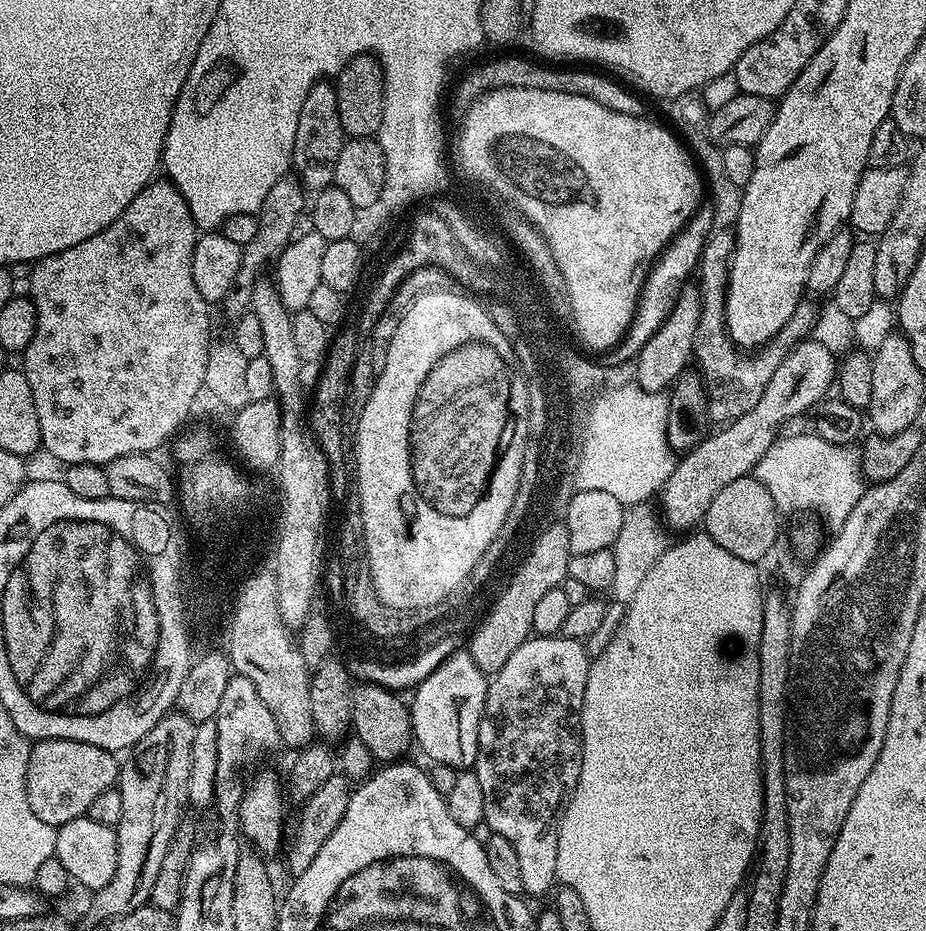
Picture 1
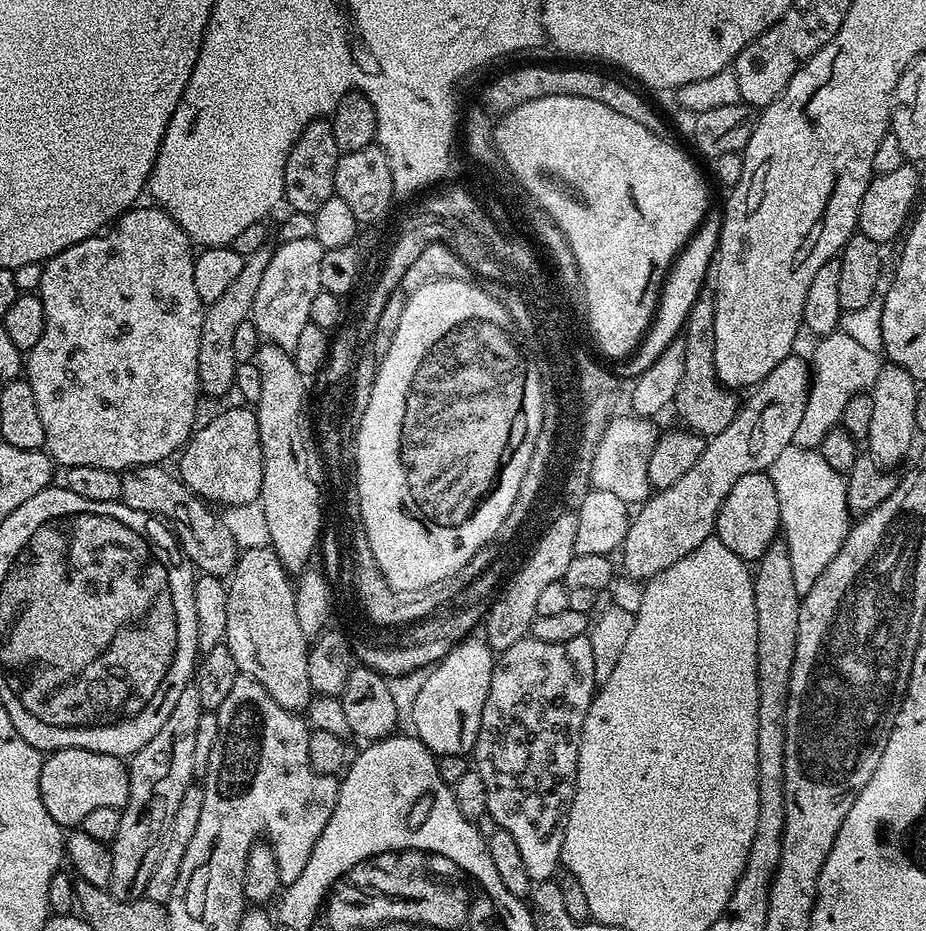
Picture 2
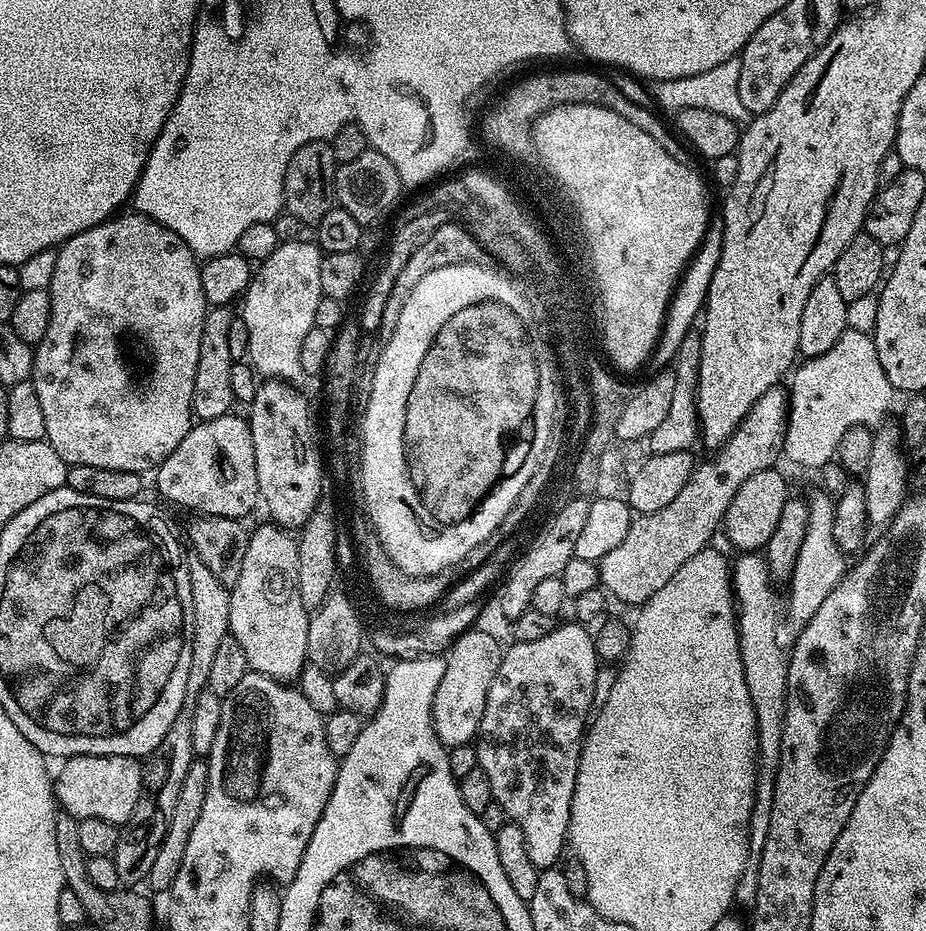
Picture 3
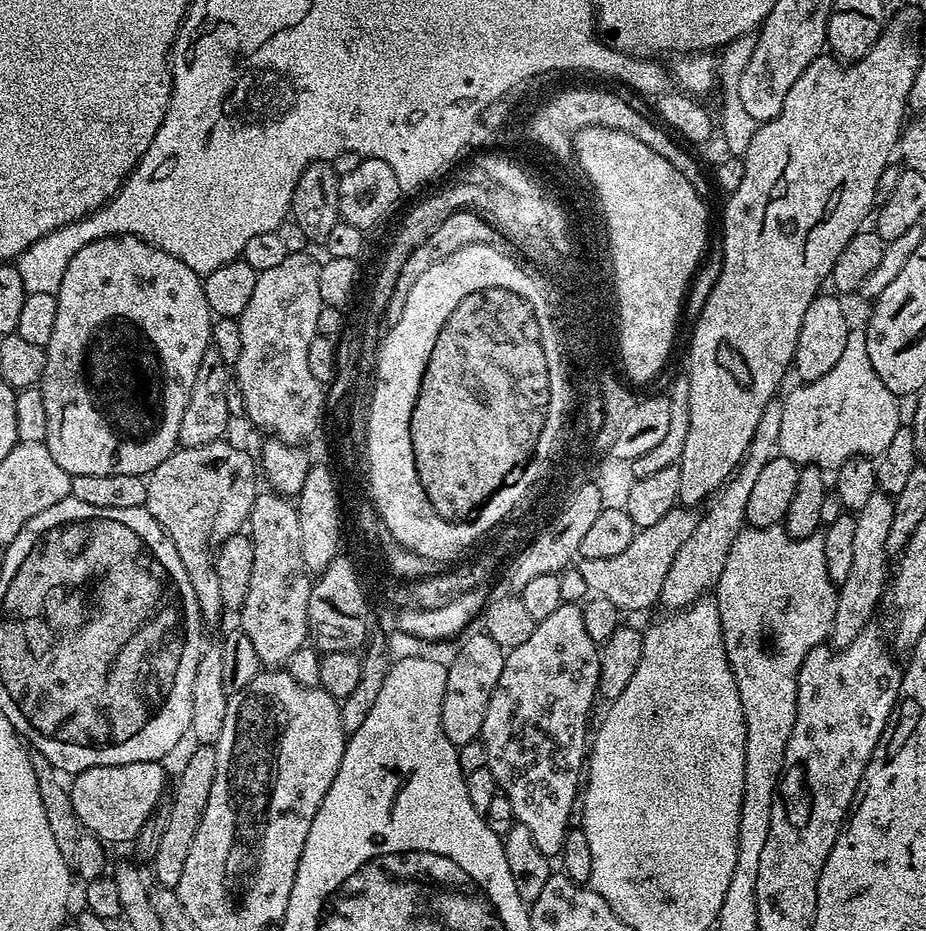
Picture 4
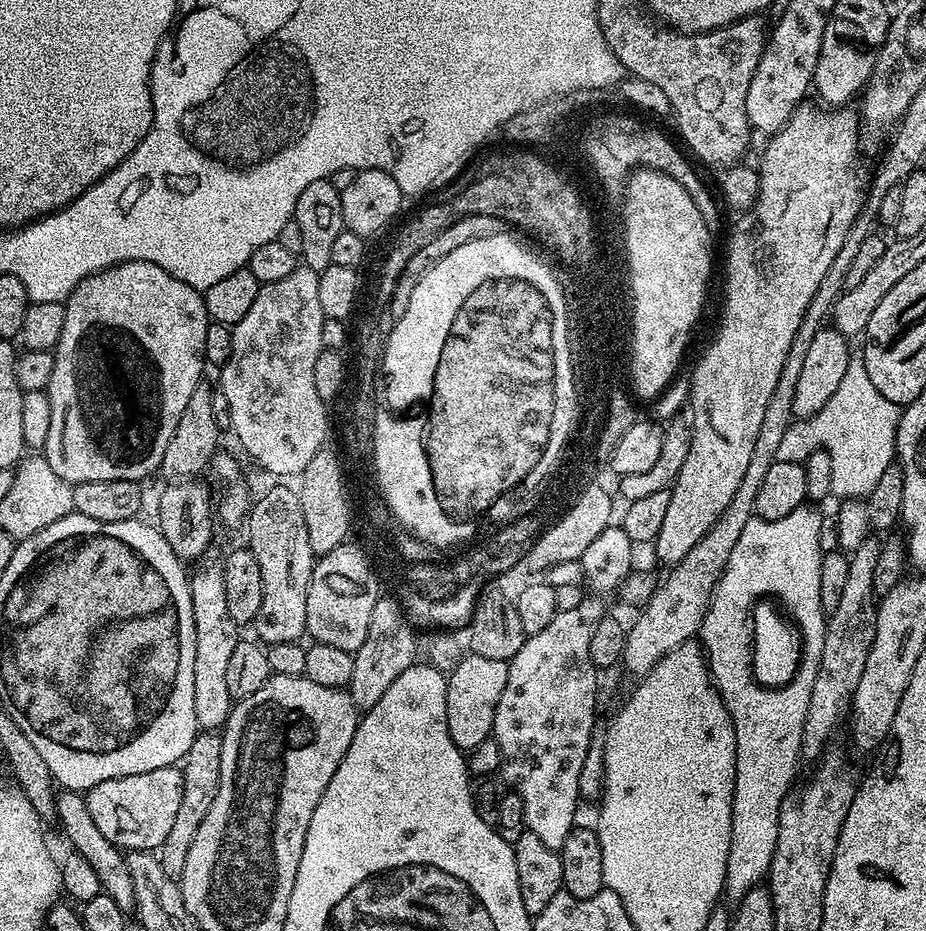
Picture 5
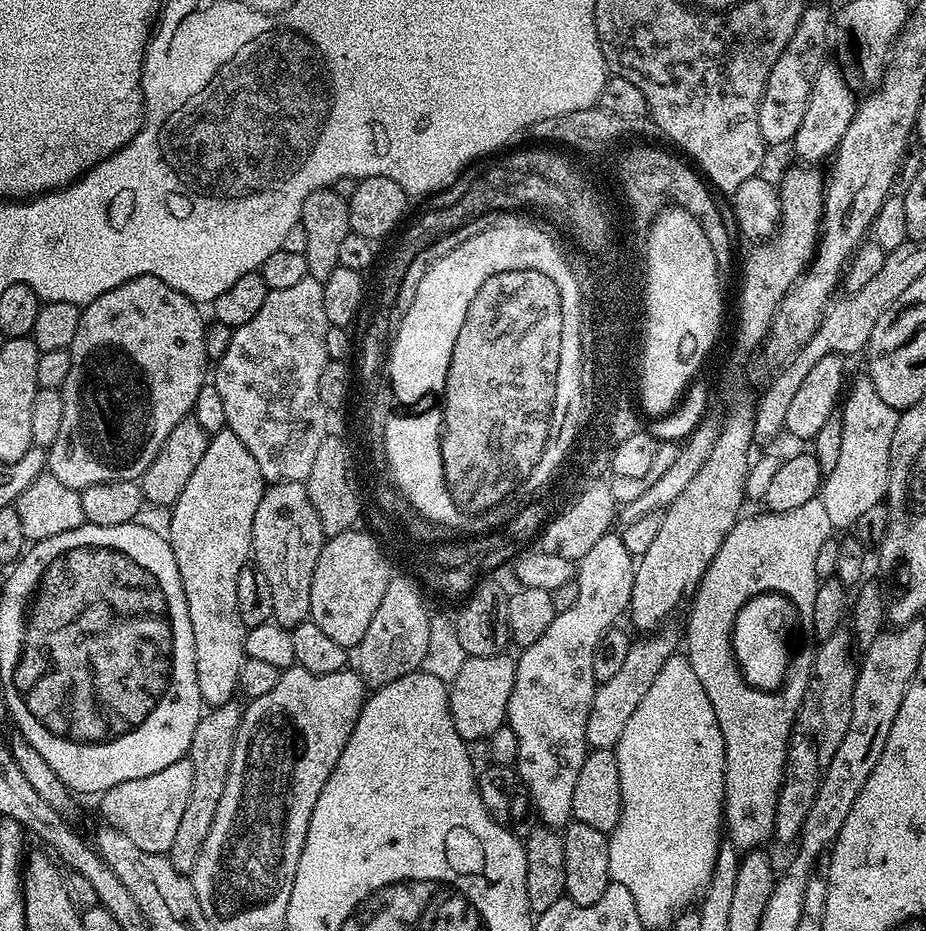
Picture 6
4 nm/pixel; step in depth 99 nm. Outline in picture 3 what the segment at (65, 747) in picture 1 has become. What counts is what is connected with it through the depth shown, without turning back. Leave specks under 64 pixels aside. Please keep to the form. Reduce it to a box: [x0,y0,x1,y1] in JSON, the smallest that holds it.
[54,756,144,826]

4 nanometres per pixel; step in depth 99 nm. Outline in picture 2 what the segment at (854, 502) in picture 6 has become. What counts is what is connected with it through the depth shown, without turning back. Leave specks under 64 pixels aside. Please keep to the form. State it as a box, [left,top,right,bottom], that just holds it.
[792,330,882,450]

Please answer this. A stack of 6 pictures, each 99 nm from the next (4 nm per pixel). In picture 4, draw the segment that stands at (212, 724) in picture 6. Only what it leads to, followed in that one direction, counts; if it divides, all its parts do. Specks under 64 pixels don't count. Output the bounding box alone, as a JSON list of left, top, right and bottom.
[152,746,216,890]

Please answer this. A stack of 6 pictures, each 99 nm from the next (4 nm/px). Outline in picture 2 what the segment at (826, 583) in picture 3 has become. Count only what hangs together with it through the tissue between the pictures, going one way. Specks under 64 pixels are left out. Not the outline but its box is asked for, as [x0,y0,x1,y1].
[770,443,850,597]

